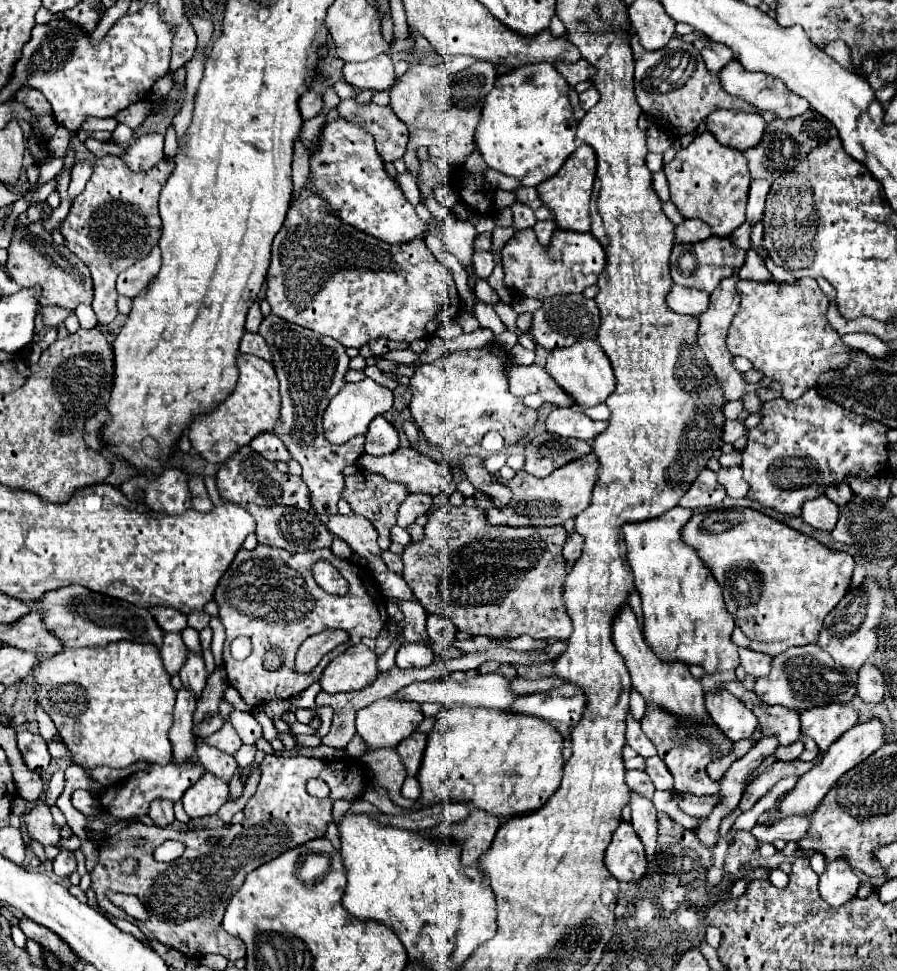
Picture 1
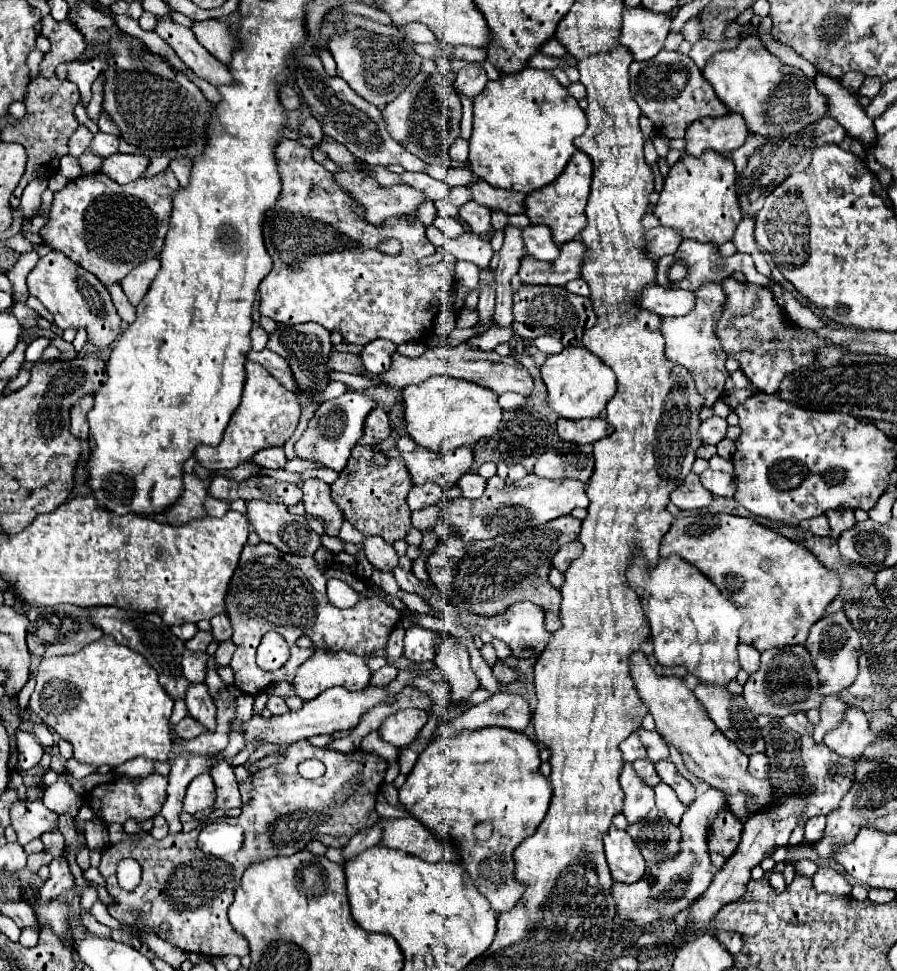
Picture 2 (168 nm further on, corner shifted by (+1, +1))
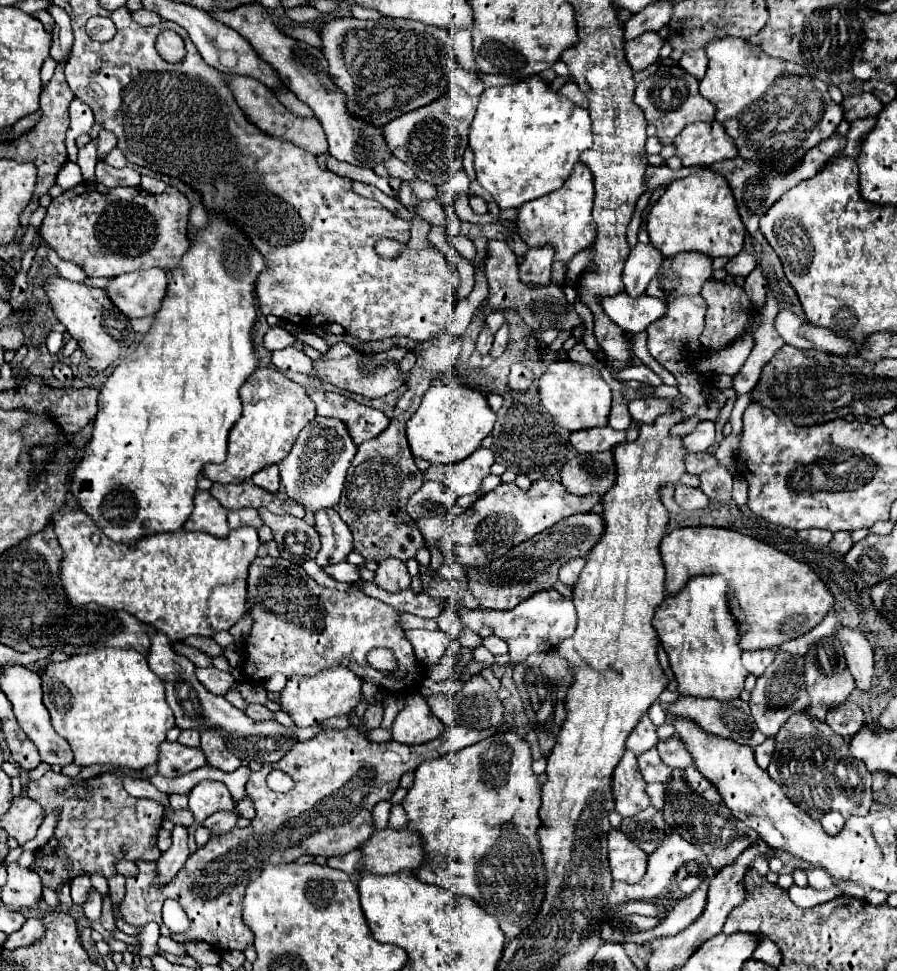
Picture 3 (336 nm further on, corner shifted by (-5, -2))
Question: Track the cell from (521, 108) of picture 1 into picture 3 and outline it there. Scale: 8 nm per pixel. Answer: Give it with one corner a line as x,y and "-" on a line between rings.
538,76
508,86
486,88
480,94
480,102
468,138
468,144
474,154
476,180
484,190
490,192
492,200
498,204
500,210
520,208
524,202
536,200
558,190
570,176
580,154
592,146
588,110
568,102
568,98
560,96
560,92
552,92
548,88
548,82
540,80

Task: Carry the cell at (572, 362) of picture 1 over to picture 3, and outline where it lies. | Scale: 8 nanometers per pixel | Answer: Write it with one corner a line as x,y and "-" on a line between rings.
556,360
540,378
540,404
554,418
554,422
568,432
606,426
610,414
610,400
610,386
600,376
600,370
590,364

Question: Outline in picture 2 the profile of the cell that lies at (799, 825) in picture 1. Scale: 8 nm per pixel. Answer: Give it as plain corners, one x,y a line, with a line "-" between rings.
824,815
808,819
806,827
804,827
804,841
806,843
816,843
824,835
824,825
826,825
826,817

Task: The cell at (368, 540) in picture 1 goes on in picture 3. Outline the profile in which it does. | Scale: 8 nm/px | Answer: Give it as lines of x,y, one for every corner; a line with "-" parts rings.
388,558
388,562
382,562
378,566
372,582
386,592
402,592
402,590
410,588
412,578
410,578
404,562
396,560
396,558
394,560

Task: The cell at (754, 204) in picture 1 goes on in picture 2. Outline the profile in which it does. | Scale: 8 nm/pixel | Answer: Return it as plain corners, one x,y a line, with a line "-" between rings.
744,215
742,217
732,241
734,241
738,251
750,253
754,257
754,263
756,263
756,267
758,267
758,271
762,275
766,275
766,277
770,275
770,267
768,267
768,263
764,259
764,253
758,249
758,243
754,239
754,215

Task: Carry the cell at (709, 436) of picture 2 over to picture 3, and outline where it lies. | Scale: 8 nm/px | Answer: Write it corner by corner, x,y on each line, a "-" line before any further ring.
698,422
698,426
682,436
682,448
686,452
704,452
708,446
712,446
716,436
714,422

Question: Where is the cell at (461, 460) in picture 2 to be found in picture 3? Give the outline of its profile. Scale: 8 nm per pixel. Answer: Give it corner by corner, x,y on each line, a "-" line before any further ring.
478,448
476,454
472,454
472,458
466,458
464,462
444,466
432,464
424,472
424,478
444,482
458,496
476,494
480,490
482,480
490,474
492,464
494,464
494,452
488,448

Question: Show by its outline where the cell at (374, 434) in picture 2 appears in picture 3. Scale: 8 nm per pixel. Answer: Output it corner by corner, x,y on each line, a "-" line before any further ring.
306,388
306,392
314,400
316,412
320,416
340,418
348,426
354,444
362,444
370,438
376,438
390,424
384,412
362,406
342,394
332,394
332,392
312,390
312,388

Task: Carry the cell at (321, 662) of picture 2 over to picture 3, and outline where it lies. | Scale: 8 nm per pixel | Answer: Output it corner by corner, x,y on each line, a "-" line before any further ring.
344,666
324,670
314,676
290,678
280,692
280,708
290,714
290,718
294,720
296,726
300,726
300,728
314,726
328,718
350,714
356,708
356,704
360,702
360,686
362,686
362,680

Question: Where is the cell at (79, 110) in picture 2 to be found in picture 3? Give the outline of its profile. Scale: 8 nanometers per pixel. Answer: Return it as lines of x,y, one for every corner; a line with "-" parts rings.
92,140
84,152
78,152
78,166
82,168
82,174
84,174
84,180
86,182
94,182
94,166
98,162
98,156
96,156
96,140

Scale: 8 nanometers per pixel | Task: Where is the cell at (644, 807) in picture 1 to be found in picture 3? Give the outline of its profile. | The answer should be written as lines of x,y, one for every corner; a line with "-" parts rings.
626,750
612,772
612,794
616,812
620,816
634,816
650,806
644,788
646,782
642,780
642,774
638,770
636,754
632,754
632,750

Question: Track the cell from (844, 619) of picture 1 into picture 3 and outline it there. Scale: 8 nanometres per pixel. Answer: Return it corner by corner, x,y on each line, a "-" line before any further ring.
834,636
820,638
804,658
806,658
806,666
804,666
806,692
810,696
810,704
806,706
806,712
814,720
824,722
828,710
832,710
832,708
840,706
842,702
846,702
850,692
856,688
854,678
852,678
852,674
848,674
848,668
846,668
846,662
844,662
844,652
840,650
840,642
836,642

